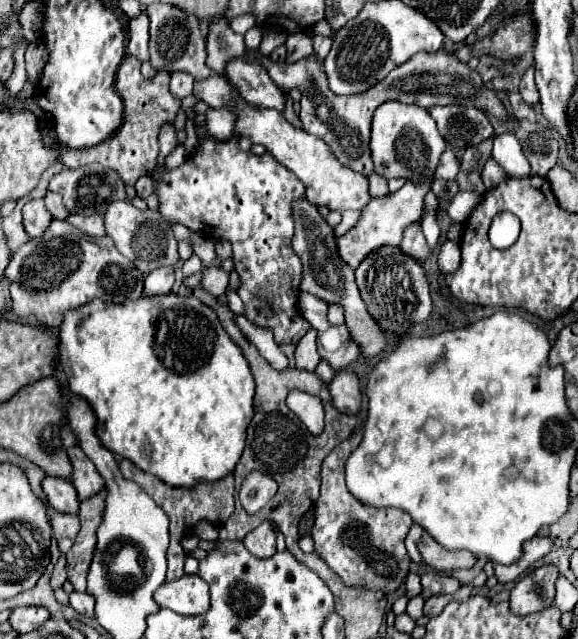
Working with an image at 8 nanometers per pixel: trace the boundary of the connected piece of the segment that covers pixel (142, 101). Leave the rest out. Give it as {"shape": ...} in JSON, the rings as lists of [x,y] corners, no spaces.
{"shape":[[[125,56],[115,76],[115,90],[123,100],[123,124],[107,140],[93,148],[71,150],[61,148],[61,164],[65,168],[81,168],[91,162],[99,162],[115,170],[127,186],[133,186],[141,176],[149,176],[157,164],[159,144],[157,134],[165,122],[173,122],[175,114],[181,110],[181,100],[169,92],[169,74],[159,72],[155,78],[143,78],[139,72],[141,62],[133,56]]]}

